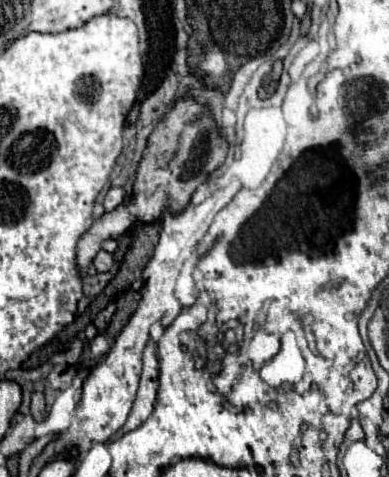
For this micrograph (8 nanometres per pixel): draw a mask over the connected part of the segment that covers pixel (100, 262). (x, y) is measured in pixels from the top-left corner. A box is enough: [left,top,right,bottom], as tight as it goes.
[94,250,114,272]

